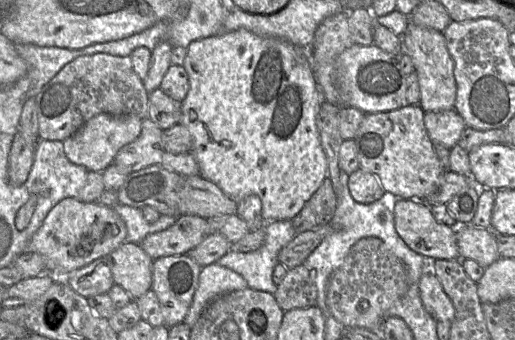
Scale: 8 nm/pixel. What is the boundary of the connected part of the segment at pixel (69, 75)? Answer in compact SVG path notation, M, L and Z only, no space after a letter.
M96 53L66 64L37 94L39 138L61 141L73 136L81 126L99 114L135 115L149 119L149 93L133 69L130 56Z

